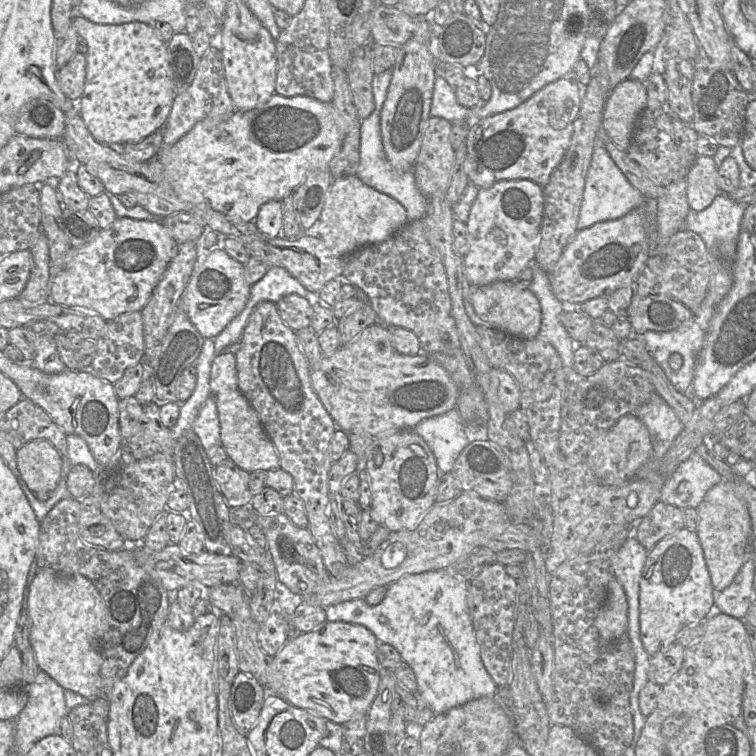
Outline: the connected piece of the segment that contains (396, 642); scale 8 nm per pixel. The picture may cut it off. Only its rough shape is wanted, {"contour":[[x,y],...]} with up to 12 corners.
{"contour":[[450,569],[326,608],[414,671],[435,714],[496,698]]}

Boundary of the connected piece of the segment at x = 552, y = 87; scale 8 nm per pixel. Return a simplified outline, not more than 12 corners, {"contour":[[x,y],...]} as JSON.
{"contour":[[547,84],[470,126],[469,182],[543,187],[570,145],[584,89]]}

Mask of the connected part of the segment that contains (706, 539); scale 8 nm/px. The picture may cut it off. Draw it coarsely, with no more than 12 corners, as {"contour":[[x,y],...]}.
{"contour":[[723,480],[696,510],[711,583],[721,592],[747,559],[745,501]]}

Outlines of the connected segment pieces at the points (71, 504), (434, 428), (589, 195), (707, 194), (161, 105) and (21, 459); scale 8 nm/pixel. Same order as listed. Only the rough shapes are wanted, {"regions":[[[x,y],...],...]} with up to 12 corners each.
{"regions":[[[81,502],[40,521],[35,562],[106,607],[99,697],[167,624],[169,591],[131,550],[79,535]],[[456,408],[412,430],[428,444],[442,474],[470,443]],[[605,133],[585,180],[577,231],[647,201],[609,156]],[[697,156],[686,175],[691,211],[720,193],[712,157]],[[97,24],[78,106],[106,145],[162,129],[176,94],[153,25]],[[50,441],[17,449],[20,474],[34,494],[53,492],[63,457]]]}

